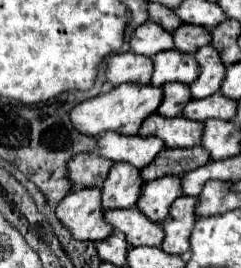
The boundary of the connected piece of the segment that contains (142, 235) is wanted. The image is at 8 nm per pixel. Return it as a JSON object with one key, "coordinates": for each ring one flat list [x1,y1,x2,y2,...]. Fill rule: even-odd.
{"coordinates":[[135,206,107,210,107,222,115,228,115,232,123,232,131,246,161,246,165,232,159,222,151,222,141,210]]}

